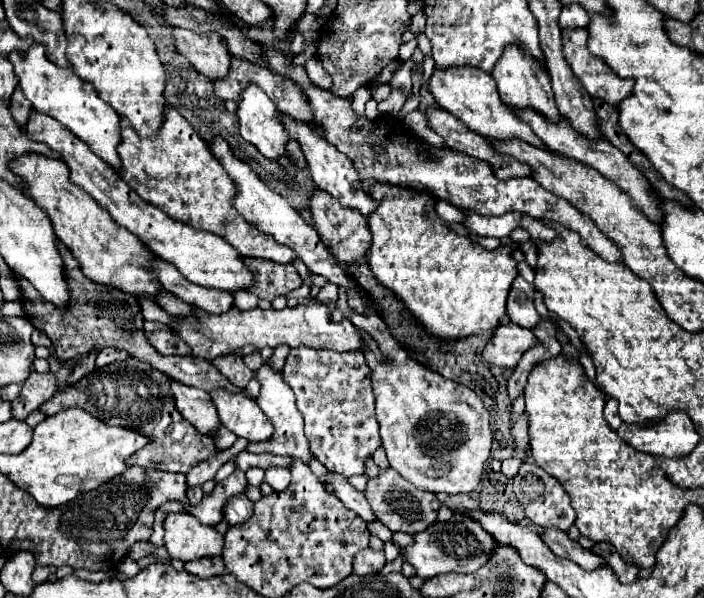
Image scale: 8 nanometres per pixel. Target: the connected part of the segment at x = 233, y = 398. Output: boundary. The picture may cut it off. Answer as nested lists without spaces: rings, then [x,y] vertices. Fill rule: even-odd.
[[[227,390],[211,392],[221,424],[249,442],[265,442],[273,436],[273,424],[261,412],[259,404],[243,394],[229,394]]]

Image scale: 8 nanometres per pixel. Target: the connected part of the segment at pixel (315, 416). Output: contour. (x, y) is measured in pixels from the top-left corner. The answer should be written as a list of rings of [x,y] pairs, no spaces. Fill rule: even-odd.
[[[293,348],[283,368],[283,380],[297,396],[297,408],[305,418],[305,436],[317,460],[345,478],[365,474],[365,460],[381,446],[381,438],[373,408],[371,370],[363,352]]]

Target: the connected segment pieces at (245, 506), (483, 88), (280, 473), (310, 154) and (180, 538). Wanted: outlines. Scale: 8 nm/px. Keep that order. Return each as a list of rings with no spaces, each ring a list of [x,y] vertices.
[[[245,494],[241,496],[233,496],[233,500],[229,500],[225,504],[225,512],[223,512],[223,520],[229,524],[229,526],[235,526],[235,524],[241,524],[245,520],[249,520],[253,514],[253,502],[247,500]]]
[[[465,66],[465,68],[449,68],[449,70],[435,70],[431,80],[429,80],[429,92],[435,96],[437,104],[441,108],[445,108],[447,112],[451,112],[455,118],[459,118],[461,122],[465,122],[469,126],[469,130],[479,132],[481,136],[487,136],[489,140],[511,140],[511,138],[521,138],[525,142],[529,142],[531,146],[549,150],[541,138],[537,138],[531,130],[531,126],[527,122],[523,122],[521,118],[515,116],[515,112],[511,108],[507,108],[505,104],[501,104],[495,80],[491,78],[491,74]]]
[[[271,468],[271,470],[265,470],[265,482],[275,490],[275,492],[281,492],[289,486],[291,482],[291,472],[287,468]]]
[[[283,116],[283,126],[285,126],[289,138],[295,138],[301,144],[301,148],[305,152],[305,158],[307,158],[307,166],[309,166],[309,170],[313,174],[313,182],[317,184],[317,188],[329,192],[343,206],[359,210],[363,216],[369,216],[377,208],[377,202],[367,192],[363,192],[357,170],[353,168],[353,164],[351,164],[351,160],[347,156],[341,156],[341,152],[337,152],[337,148],[333,148],[327,140],[319,138],[311,130],[311,126],[305,124],[305,122],[295,122],[291,116]]]
[[[187,512],[169,514],[165,520],[165,548],[171,558],[183,562],[205,556],[221,556],[223,536],[213,528],[201,524]]]

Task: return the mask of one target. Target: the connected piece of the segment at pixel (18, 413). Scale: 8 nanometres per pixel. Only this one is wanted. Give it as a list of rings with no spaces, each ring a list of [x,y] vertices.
[[[31,372],[31,376],[23,382],[21,394],[11,402],[13,418],[25,420],[33,410],[37,410],[55,392],[57,392],[57,380],[51,372],[45,372],[45,374]]]

